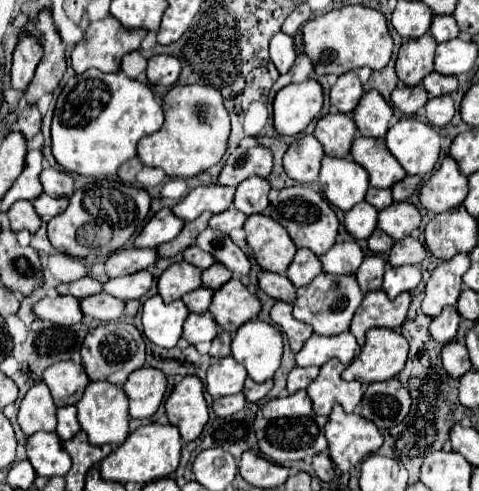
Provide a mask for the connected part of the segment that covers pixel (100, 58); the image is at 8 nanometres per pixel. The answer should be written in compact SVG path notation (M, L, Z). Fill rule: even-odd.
M106 16L104 20L92 22L84 34L84 44L78 42L72 48L72 68L76 74L86 72L88 68L98 68L102 72L118 72L122 56L138 50L144 36L146 36L146 32L142 32L142 30L122 28L122 24L118 24L118 20L114 20L114 16Z

